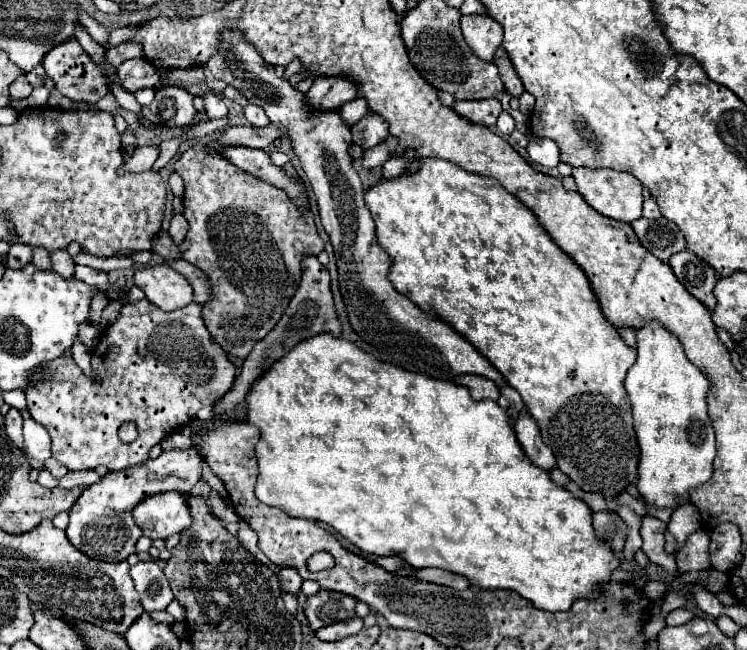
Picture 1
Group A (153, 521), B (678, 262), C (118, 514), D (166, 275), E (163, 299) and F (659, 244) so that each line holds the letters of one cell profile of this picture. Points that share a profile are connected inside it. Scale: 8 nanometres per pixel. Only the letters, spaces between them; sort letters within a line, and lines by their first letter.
A
B
C
D E
F

